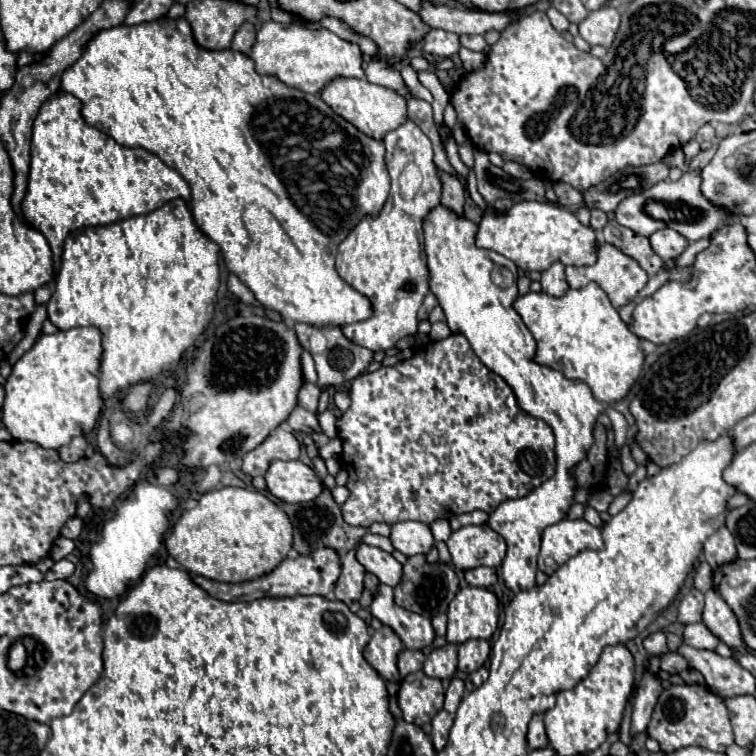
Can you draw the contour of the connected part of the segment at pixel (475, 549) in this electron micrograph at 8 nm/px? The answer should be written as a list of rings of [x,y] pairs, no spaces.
[[[466,525],[452,531],[446,541],[456,569],[474,569],[480,565],[498,567],[506,555],[506,541],[488,525]]]

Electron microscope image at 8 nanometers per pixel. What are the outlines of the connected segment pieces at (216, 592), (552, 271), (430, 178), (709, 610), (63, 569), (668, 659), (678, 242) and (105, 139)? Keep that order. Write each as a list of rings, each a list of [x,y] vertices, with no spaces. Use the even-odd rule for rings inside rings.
[[[318,549],[312,551],[312,555],[308,557],[296,557],[296,559],[284,559],[274,571],[270,571],[268,575],[262,575],[258,579],[246,581],[246,583],[220,583],[220,581],[212,581],[206,579],[202,575],[192,575],[192,581],[202,587],[210,597],[220,599],[220,601],[254,601],[260,597],[294,597],[294,595],[330,595],[334,589],[334,583],[340,575],[340,559],[336,555],[336,551],[332,549]]]
[[[554,263],[550,269],[546,269],[542,273],[542,291],[552,295],[552,297],[560,297],[568,291],[568,283],[566,283],[566,275],[564,275],[564,265],[562,263]]]
[[[408,119],[398,129],[386,133],[384,145],[386,145],[384,161],[386,161],[388,175],[392,179],[390,195],[376,217],[372,215],[362,217],[362,221],[348,233],[348,237],[338,245],[338,257],[336,257],[338,275],[348,285],[364,293],[374,307],[374,315],[370,319],[342,327],[342,333],[354,343],[368,347],[372,351],[388,351],[396,345],[398,339],[416,333],[416,327],[418,327],[416,313],[426,293],[430,291],[422,223],[426,215],[440,205],[440,195],[442,195],[440,171],[432,161],[434,157],[432,143],[420,131],[418,125],[414,125]],[[410,161],[413,165],[418,165],[422,175],[419,178],[416,174],[411,175],[411,179],[415,180],[412,182],[417,182],[415,187],[419,187],[418,193],[412,199],[404,199],[400,195],[398,177]]]
[[[710,589],[706,593],[704,625],[716,637],[720,637],[720,641],[724,641],[732,651],[742,647],[742,633],[740,633],[738,617],[734,615],[734,611],[726,605],[726,601],[714,589]]]
[[[60,559],[60,561],[56,561],[56,563],[54,563],[54,567],[45,574],[45,579],[48,581],[68,579],[74,571],[74,563],[70,563],[68,559]]]
[[[664,653],[660,661],[660,669],[668,673],[680,673],[682,669],[688,667],[688,661],[680,653]]]
[[[664,227],[650,235],[650,245],[656,255],[660,255],[664,261],[670,261],[670,259],[678,259],[684,253],[688,241],[678,231]]]
[[[56,91],[42,103],[32,127],[32,163],[26,197],[22,201],[22,213],[26,221],[34,229],[42,231],[48,239],[54,257],[54,275],[58,273],[62,245],[70,231],[94,225],[110,225],[132,215],[146,215],[174,197],[182,197],[186,201],[190,199],[190,187],[178,171],[164,165],[154,153],[142,147],[122,147],[110,135],[86,125],[80,115],[80,107],[82,105],[74,95],[66,91]]]

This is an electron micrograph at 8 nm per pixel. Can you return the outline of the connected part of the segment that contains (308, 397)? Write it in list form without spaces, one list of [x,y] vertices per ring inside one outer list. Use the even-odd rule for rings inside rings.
[[[304,381],[300,393],[298,393],[298,405],[308,409],[310,413],[318,413],[318,399],[320,399],[320,389],[314,383]]]

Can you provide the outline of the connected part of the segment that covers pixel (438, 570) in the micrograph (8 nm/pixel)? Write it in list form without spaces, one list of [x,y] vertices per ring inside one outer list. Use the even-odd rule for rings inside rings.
[[[412,555],[408,557],[408,561],[402,565],[404,567],[404,575],[402,575],[402,581],[394,587],[394,597],[396,597],[396,603],[408,611],[414,611],[414,613],[420,613],[428,619],[436,617],[440,611],[446,613],[448,609],[448,603],[454,599],[456,591],[460,589],[458,585],[458,577],[454,573],[454,569],[442,561],[436,563],[428,563],[426,561],[426,555]]]

